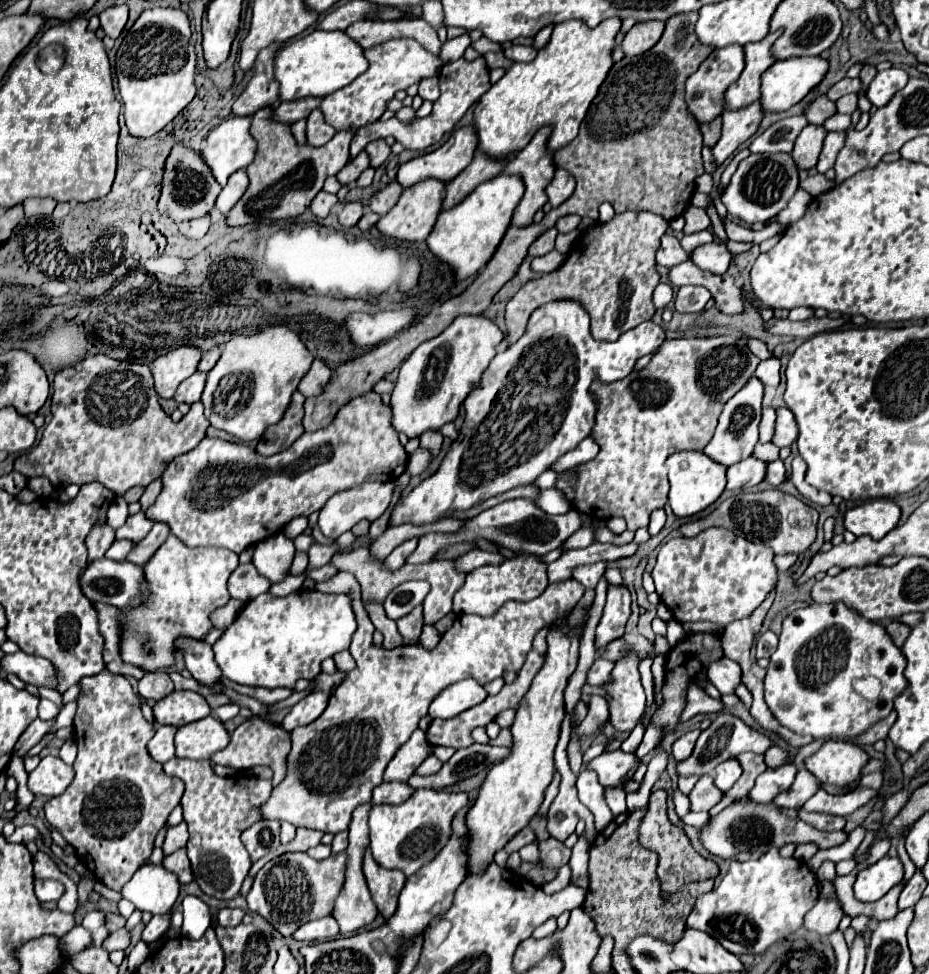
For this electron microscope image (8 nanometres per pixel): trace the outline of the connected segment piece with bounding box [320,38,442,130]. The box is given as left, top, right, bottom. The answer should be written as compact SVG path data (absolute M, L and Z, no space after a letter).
M398 38L398 40L388 40L376 48L370 48L364 52L370 68L358 76L358 80L350 82L346 88L326 96L322 100L320 110L326 116L326 122L330 126L334 126L336 130L342 128L360 128L366 126L368 122L374 122L382 116L382 112L386 110L386 102L398 92L398 90L406 90L408 86L420 82L426 76L438 76L440 68L442 68L442 60L438 60L438 56L426 52L416 40L410 38Z

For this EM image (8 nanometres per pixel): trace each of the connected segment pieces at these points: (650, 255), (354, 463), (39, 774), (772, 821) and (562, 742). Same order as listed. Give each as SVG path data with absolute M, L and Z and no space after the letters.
M622 212L606 224L600 222L588 228L572 244L568 260L562 268L526 282L508 302L506 344L512 346L524 334L532 310L550 300L580 300L590 314L590 328L596 340L614 342L626 330L650 320L656 312L652 304L652 292L660 282L660 276L654 268L654 250L658 248L660 238L668 228L670 222L652 212Z
M370 392L350 400L334 418L328 428L318 432L304 432L290 448L274 456L260 456L256 450L222 438L204 438L194 450L176 456L162 474L162 492L156 502L146 510L146 516L156 522L166 522L186 546L214 546L228 548L240 554L254 542L280 532L286 522L296 516L310 516L326 504L330 492L352 488L364 482L396 480L408 464L408 454L400 444L398 432L390 424L390 406L382 402L380 394Z
M46 756L28 774L28 788L36 796L58 796L62 794L74 778L72 766L62 762L58 756Z
M754 802L730 804L718 816L714 816L710 820L710 824L706 824L702 828L702 842L710 854L720 856L720 858L736 858L736 860L756 860L764 852L768 852L768 848L774 848L774 846L780 848L788 842L792 842L792 844L814 842L820 848L832 848L832 846L844 844L846 838L848 838L848 834L844 830L822 832L822 830L808 826L802 820L790 820L790 818L782 816L772 802L770 804L754 804Z
M565 713L565 718L562 722L562 728L560 728L560 736L558 740L558 746L556 746L556 758L554 758L554 764L556 764L556 770L562 774L562 782L560 782L560 792L558 792L558 796L554 798L554 802L552 802L552 806L550 806L550 810L548 810L548 832L550 832L550 836L554 836L556 840L560 840L560 842L564 842L570 834L574 834L574 830L576 830L576 824L578 824L578 820L580 818L593 818L593 826L594 826L594 816L580 800L578 800L578 792L576 792L576 778L574 778L574 774L572 774L572 770L570 770L570 766L568 766L568 752L566 752L566 748L568 748L568 742L570 742L571 735L571 716L569 713Z

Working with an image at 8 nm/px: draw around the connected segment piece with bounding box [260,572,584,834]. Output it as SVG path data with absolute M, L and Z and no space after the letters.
M338 572L334 578L316 584L316 590L352 594L358 630L352 638L350 654L356 660L356 668L348 672L346 680L332 692L328 708L312 724L294 730L286 776L272 790L260 812L270 820L288 820L294 826L332 834L346 830L352 820L352 810L370 802L372 788L382 782L384 768L418 728L420 718L428 714L428 706L438 692L464 678L488 684L504 672L520 672L536 632L564 618L584 594L578 580L564 580L550 584L530 602L506 602L490 618L474 614L456 616L454 624L432 650L426 650L420 642L384 650L372 646L375 627L362 606L360 584L354 574Z

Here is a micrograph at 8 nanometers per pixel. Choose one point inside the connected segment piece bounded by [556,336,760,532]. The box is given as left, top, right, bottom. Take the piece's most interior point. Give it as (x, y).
(674, 403)

